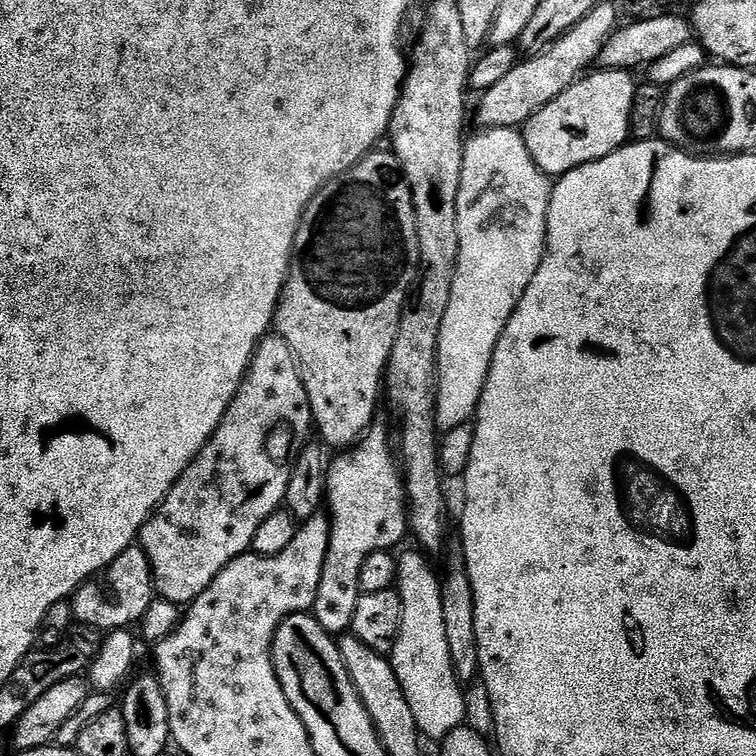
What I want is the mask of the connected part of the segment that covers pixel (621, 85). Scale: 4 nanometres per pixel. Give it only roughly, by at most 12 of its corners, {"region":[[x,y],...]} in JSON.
{"region":[[596,70],[522,126],[550,178],[630,140],[632,72]]}

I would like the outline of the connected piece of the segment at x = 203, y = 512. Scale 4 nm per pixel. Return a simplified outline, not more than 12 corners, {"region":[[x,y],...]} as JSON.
{"region":[[269,334],[218,430],[140,527],[191,604],[281,511],[314,421]]}

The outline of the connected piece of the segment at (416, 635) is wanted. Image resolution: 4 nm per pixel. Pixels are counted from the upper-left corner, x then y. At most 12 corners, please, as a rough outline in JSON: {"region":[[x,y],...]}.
{"region":[[399,553],[402,622],[390,659],[421,737],[464,720],[442,580]]}

